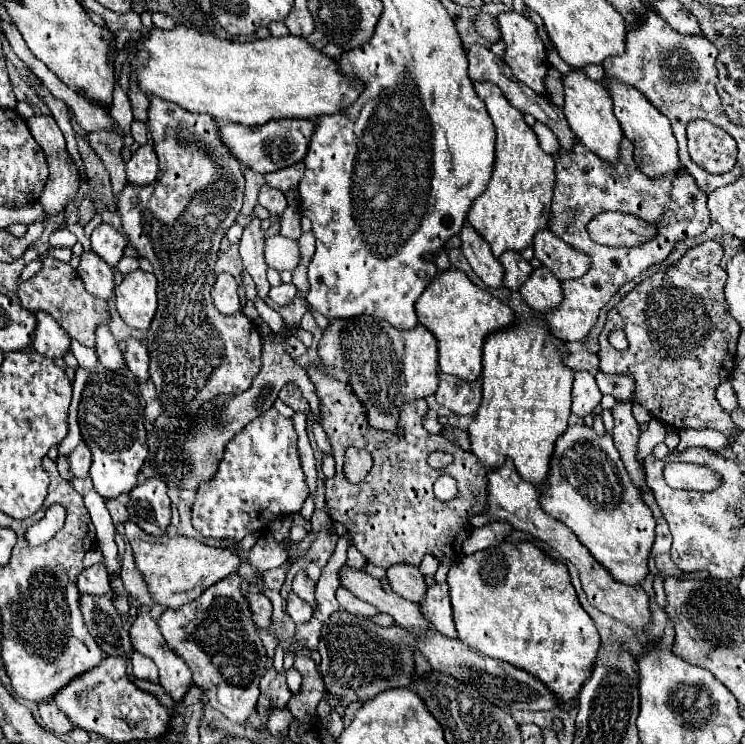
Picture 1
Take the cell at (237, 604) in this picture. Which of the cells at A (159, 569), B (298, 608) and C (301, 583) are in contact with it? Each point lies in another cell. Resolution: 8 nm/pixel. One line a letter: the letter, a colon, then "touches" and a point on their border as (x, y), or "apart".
A: touches (194, 599)
B: apart
C: apart

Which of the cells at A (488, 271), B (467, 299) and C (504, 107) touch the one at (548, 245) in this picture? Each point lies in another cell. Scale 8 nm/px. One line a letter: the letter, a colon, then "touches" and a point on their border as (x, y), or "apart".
A: apart
B: apart
C: touches (536, 233)

